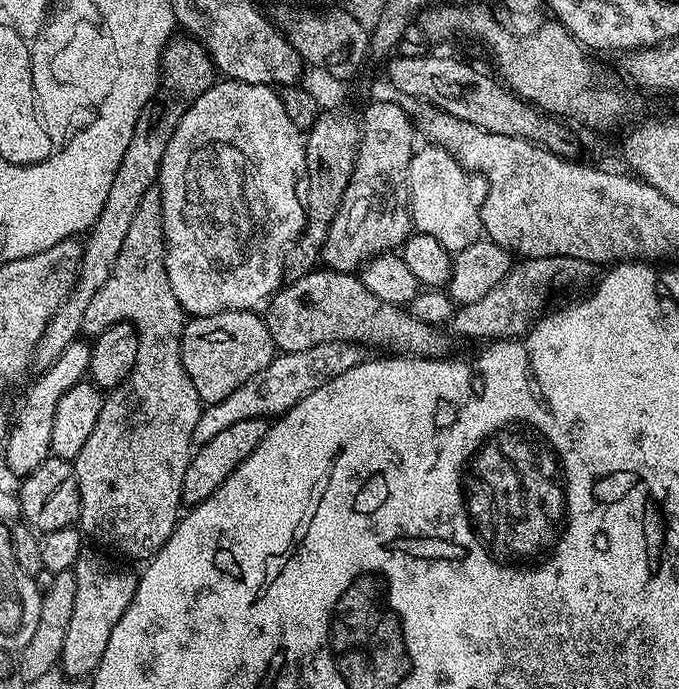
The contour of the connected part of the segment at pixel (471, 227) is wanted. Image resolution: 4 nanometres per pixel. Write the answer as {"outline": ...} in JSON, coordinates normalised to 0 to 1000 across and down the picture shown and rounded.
{"outline":[[[624,212],[624,216],[608,219],[607,234],[601,242],[601,292],[607,306],[607,329],[613,337],[633,340],[651,351],[651,357],[667,369],[686,363],[710,345],[713,329],[707,315],[707,296],[695,286],[695,267],[691,251],[654,215]]]}

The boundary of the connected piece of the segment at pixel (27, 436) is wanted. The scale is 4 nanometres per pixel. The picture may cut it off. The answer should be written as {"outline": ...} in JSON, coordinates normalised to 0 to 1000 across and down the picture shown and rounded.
{"outline":[[[118,491],[110,492],[106,499],[97,502],[96,511],[72,534],[53,546],[54,552],[43,560],[41,570],[24,598],[24,611],[22,607],[16,611],[3,652],[6,668],[24,694],[43,691],[56,675],[68,671],[77,660],[74,624],[80,624],[80,595],[85,592],[85,578],[91,578],[91,572],[97,572],[103,560],[130,546],[135,507],[121,495],[124,493]]]}

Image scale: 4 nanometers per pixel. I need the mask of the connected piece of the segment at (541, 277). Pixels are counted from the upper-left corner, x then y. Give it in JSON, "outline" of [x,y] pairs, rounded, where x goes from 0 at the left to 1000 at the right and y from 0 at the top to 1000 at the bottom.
{"outline":[[[832,372],[764,376],[756,382],[745,403],[733,415],[728,415],[720,427],[707,433],[704,438],[679,443],[661,464],[661,478],[669,485],[672,482],[677,488],[710,491],[708,493],[764,492],[782,478],[797,454],[801,433],[813,409],[860,409],[873,395],[878,395],[876,385],[860,376]]]}

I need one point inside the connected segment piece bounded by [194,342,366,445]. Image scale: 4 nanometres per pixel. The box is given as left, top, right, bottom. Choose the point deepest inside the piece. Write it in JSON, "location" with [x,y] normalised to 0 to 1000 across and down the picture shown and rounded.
{"location":[423,550]}

